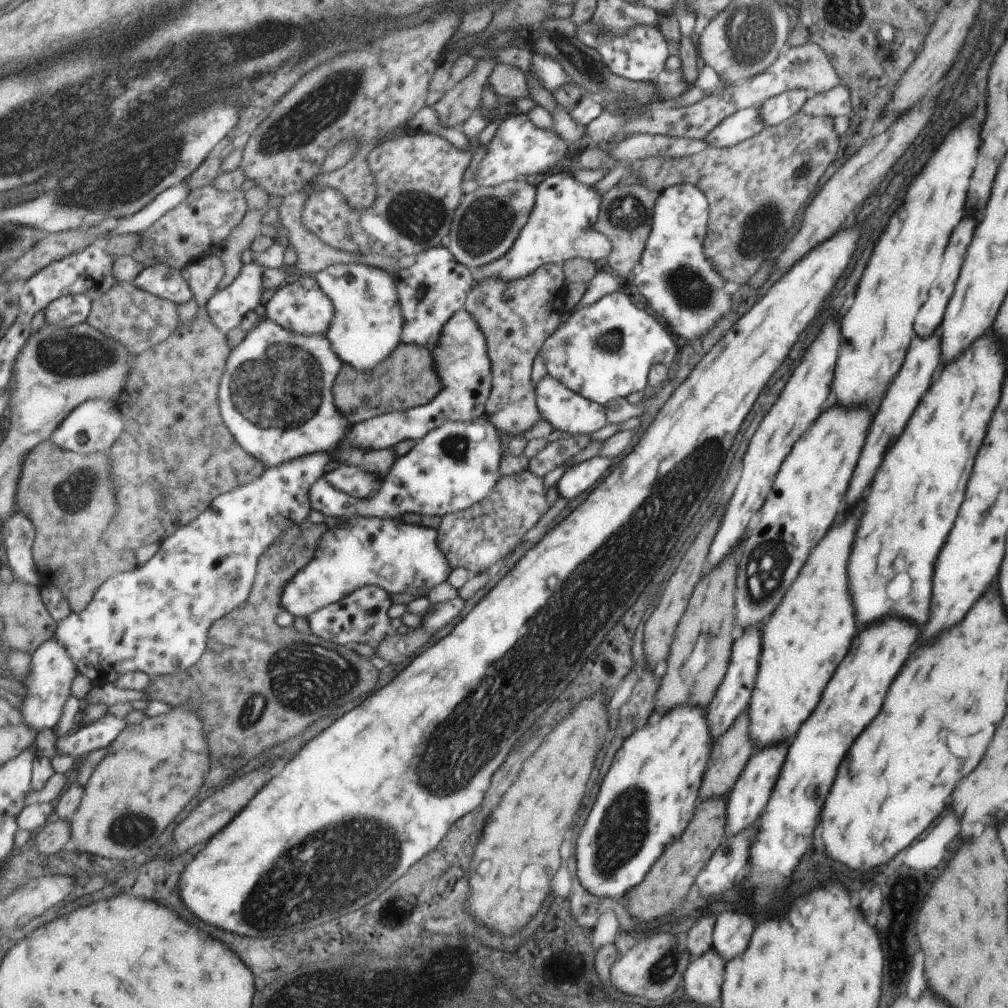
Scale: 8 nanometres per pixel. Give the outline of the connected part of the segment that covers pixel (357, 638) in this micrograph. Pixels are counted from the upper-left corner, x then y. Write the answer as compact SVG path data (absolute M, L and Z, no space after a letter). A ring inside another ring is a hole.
M362 585L352 595L314 612L306 619L313 633L325 640L348 646L361 643L377 646L388 636L395 634L395 629L391 628L391 618L389 618L389 608L393 600L393 596L384 588L377 585Z

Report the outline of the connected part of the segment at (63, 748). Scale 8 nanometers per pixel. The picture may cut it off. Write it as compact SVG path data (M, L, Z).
M104 715L84 727L75 727L56 741L56 755L83 756L110 744L125 730L127 721L122 717Z

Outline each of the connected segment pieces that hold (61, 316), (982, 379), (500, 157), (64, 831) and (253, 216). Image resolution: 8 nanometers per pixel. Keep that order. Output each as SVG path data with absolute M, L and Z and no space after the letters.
M69 295L52 302L45 310L45 323L71 328L88 322L95 303L87 295Z
M989 332L981 336L981 340L961 356L961 360L953 360L953 364L943 366L933 388L929 388L929 396L921 400L917 416L909 420L905 436L897 440L897 448L893 448L893 452L889 452L889 460L881 464L881 472L877 472L877 480L873 480L873 492L865 496L865 512L857 526L857 544L853 544L853 556L849 556L849 588L853 588L853 604L857 604L857 622L877 622L879 616L903 616L919 626L927 622L933 562L963 500L973 458L981 446L987 422L999 398L1003 374L1003 348Z
M526 115L508 117L499 121L493 139L486 149L487 153L476 169L473 181L479 187L490 187L505 181L524 179L531 174L547 172L564 158L566 150L566 142L556 136L553 128L550 130L536 128Z
M57 819L47 822L43 830L35 835L35 846L39 853L55 855L61 849L72 846L72 822L69 819Z
M248 210L247 214L244 214L245 218L223 240L223 246L214 252L225 266L225 276L217 286L218 292L226 289L238 276L243 266L242 253L249 249L250 243L255 238L263 235L270 237L273 242L277 241L277 228L270 225L264 227L261 224L262 215L263 212L260 210Z

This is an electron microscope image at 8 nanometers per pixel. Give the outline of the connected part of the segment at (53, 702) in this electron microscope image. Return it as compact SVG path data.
M57 636L45 641L31 657L30 676L22 682L28 686L28 694L23 697L23 704L20 708L26 724L37 732L43 728L51 729L57 726L63 714L65 702L71 696L73 680L77 678L77 672L80 670Z

